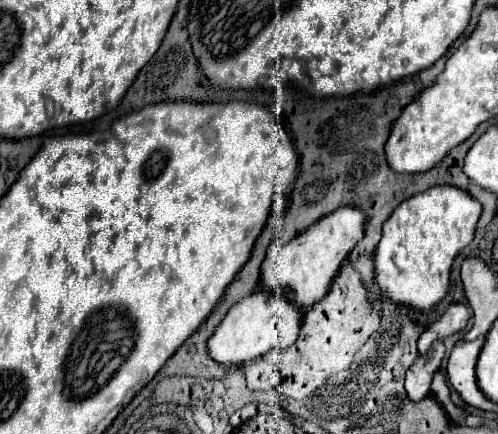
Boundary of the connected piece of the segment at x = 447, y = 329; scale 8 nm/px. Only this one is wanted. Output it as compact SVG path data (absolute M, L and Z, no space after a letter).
M456 303L456 305L450 305L446 309L446 313L434 321L418 339L418 349L420 349L420 355L424 355L434 341L444 341L446 337L462 331L466 325L468 325L468 319L470 319L470 309Z

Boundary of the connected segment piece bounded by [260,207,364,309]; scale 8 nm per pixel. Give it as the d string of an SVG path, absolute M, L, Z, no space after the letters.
M340 207L334 213L322 217L304 233L294 237L290 243L282 245L274 257L264 259L260 277L264 285L272 291L288 289L294 293L296 307L312 307L316 305L330 289L334 275L338 273L342 261L354 249L354 245L364 237L364 213L354 207Z

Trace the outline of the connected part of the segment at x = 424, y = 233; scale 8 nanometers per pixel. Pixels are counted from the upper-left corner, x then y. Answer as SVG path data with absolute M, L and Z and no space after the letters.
M452 185L430 187L428 191L418 193L406 199L402 205L398 205L390 215L390 219L386 221L382 239L378 243L378 249L374 251L374 281L380 287L380 295L396 305L406 305L420 313L436 309L440 301L448 295L450 269L454 257L462 247L466 247L472 241L480 213L482 213L480 201L476 201L468 191Z

